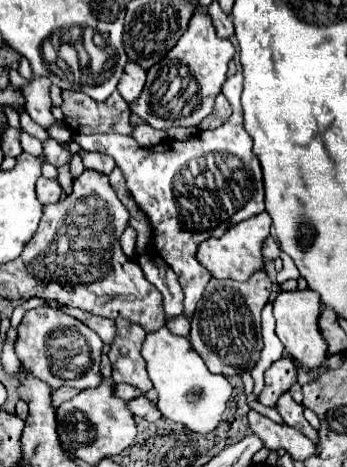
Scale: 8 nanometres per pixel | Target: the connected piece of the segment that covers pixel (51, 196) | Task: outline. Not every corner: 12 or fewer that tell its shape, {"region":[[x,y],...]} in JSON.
{"region":[[37,179],[37,199],[57,203],[63,195],[57,181]]}

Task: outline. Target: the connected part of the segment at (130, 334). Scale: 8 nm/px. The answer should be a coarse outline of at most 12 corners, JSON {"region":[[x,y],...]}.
{"region":[[115,321],[109,351],[113,381],[145,395],[153,387],[141,357],[147,333],[131,321]]}

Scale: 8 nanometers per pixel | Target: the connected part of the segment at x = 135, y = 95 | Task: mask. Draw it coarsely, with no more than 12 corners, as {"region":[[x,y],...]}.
{"region":[[129,61],[117,85],[127,103],[139,99],[145,69]]}

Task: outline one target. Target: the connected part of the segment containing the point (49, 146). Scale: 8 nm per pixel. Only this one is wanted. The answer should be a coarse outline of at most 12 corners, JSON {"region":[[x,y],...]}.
{"region":[[55,139],[43,143],[47,161],[55,167],[69,164],[72,154]]}

